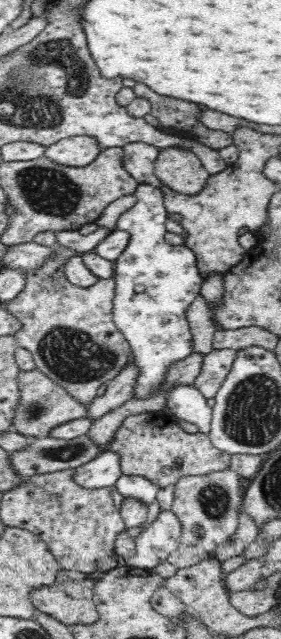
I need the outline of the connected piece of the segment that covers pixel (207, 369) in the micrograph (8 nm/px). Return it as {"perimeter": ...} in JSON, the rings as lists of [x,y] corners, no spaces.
{"perimeter":[[[232,349],[213,350],[204,356],[202,368],[195,377],[193,386],[206,398],[214,398],[222,383],[226,381],[238,351]]]}

